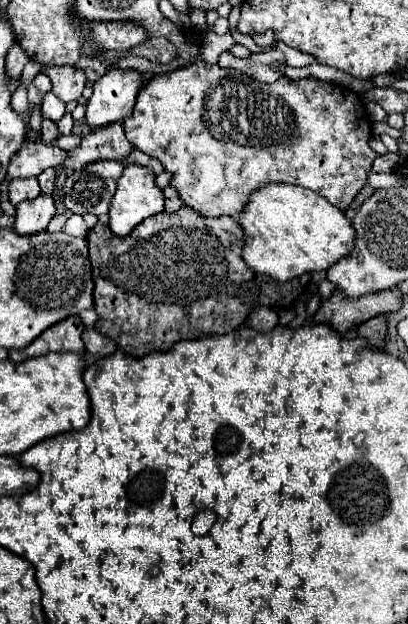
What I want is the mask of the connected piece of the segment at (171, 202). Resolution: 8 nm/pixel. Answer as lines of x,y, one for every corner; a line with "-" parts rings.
165,187
163,193
165,193
165,211
167,213
175,213
185,205
185,203
179,201
179,193
173,187

